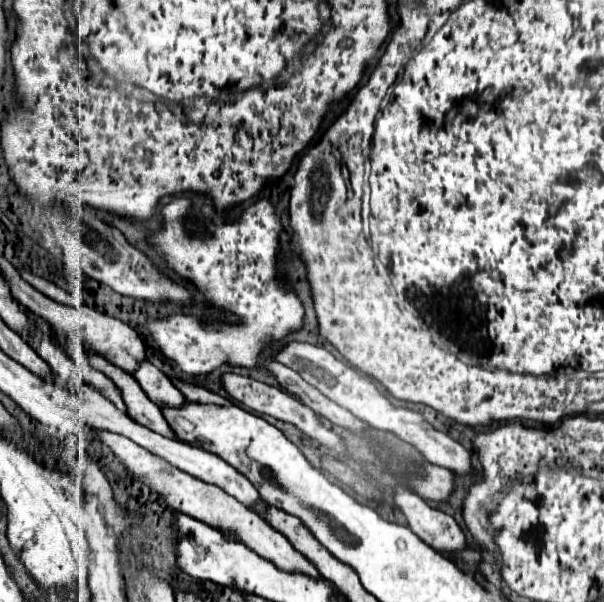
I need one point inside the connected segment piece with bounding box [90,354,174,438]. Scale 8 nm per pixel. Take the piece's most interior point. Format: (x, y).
(140, 407)

